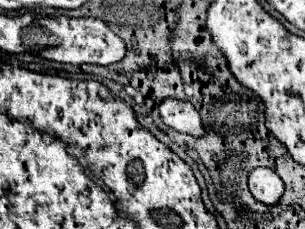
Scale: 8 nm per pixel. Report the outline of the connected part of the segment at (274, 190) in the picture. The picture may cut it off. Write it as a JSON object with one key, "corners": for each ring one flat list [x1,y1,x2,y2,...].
{"corners":[[255,168,249,172,249,190,255,196,255,200,275,204,283,194,283,182,273,170]]}

